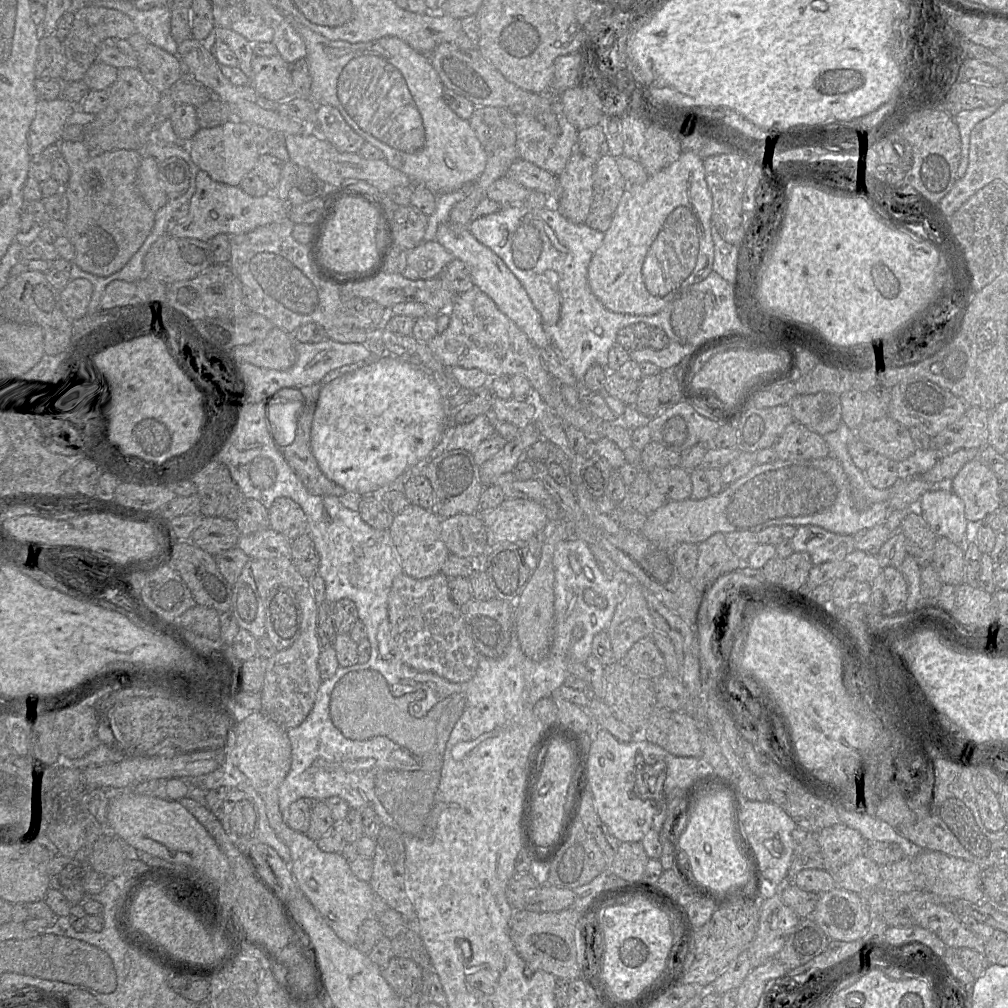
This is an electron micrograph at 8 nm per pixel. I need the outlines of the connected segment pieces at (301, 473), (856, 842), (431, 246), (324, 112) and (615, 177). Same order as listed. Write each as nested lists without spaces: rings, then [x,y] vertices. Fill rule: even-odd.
[[[319,382],[300,389],[304,405],[297,418],[295,439],[291,445],[281,449],[285,460],[310,493],[340,497],[347,491],[324,475],[310,446],[312,421],[321,387]]]
[[[843,823],[824,828],[816,835],[830,870],[851,862],[866,848],[862,835]]]
[[[437,240],[422,241],[414,249],[408,250],[407,265],[417,271],[420,279],[432,279],[438,277],[453,259],[452,253]]]
[[[317,105],[316,133],[343,152],[359,153],[366,142],[344,119],[340,111],[331,105]]]
[[[609,153],[595,162],[592,204],[585,224],[605,232],[612,221],[618,203],[626,189],[626,181]]]

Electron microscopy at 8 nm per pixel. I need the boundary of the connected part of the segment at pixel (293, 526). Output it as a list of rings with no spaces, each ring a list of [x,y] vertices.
[[[288,497],[276,498],[268,509],[270,528],[294,539],[308,532],[307,517],[298,503]]]

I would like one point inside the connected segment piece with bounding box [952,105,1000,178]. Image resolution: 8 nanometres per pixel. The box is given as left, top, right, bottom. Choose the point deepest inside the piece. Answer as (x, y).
(966, 120)

